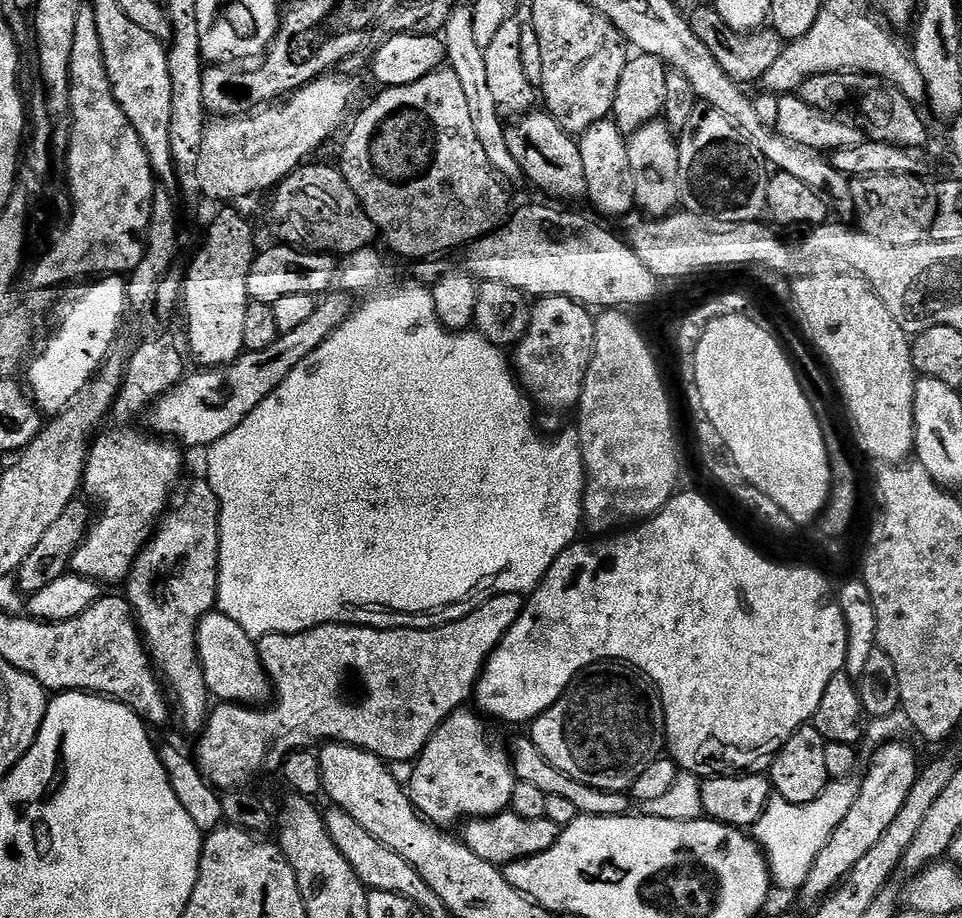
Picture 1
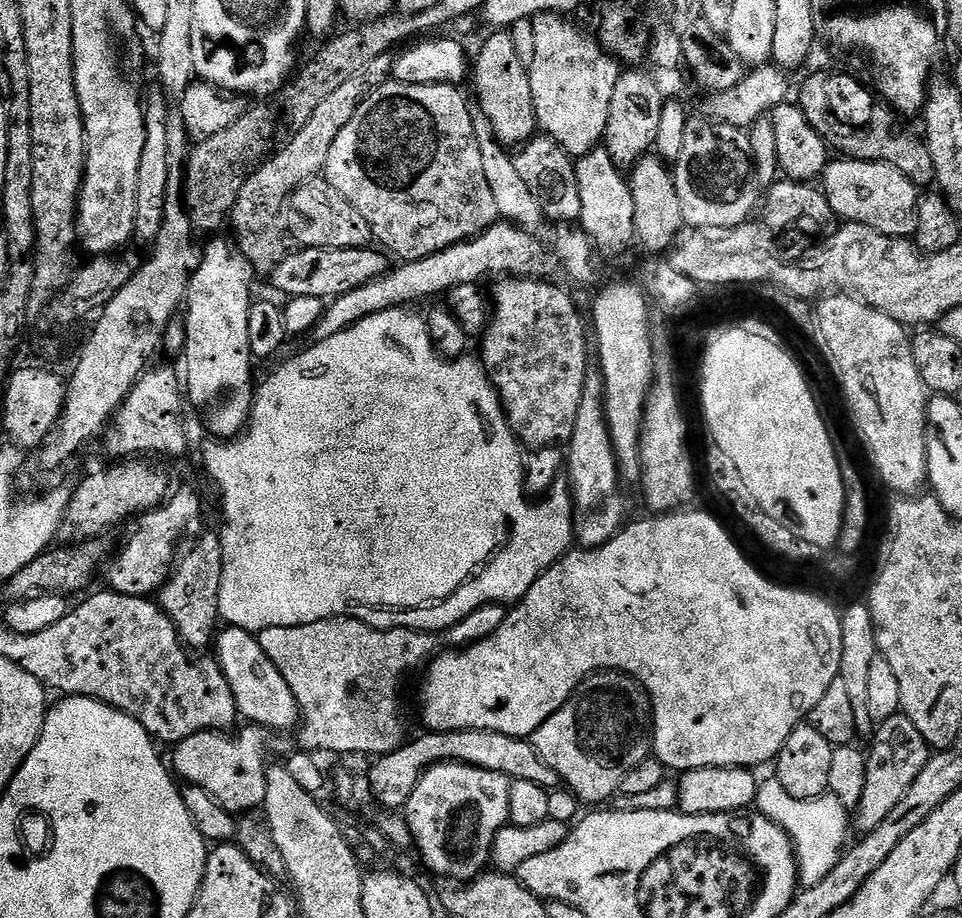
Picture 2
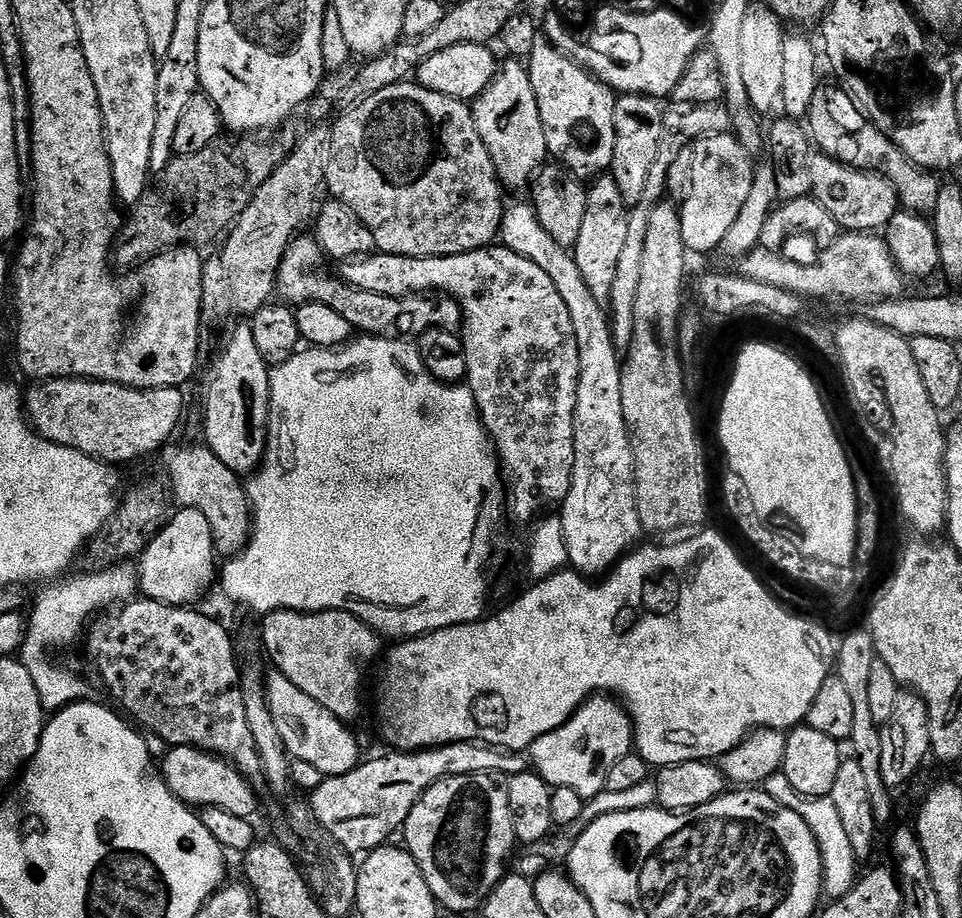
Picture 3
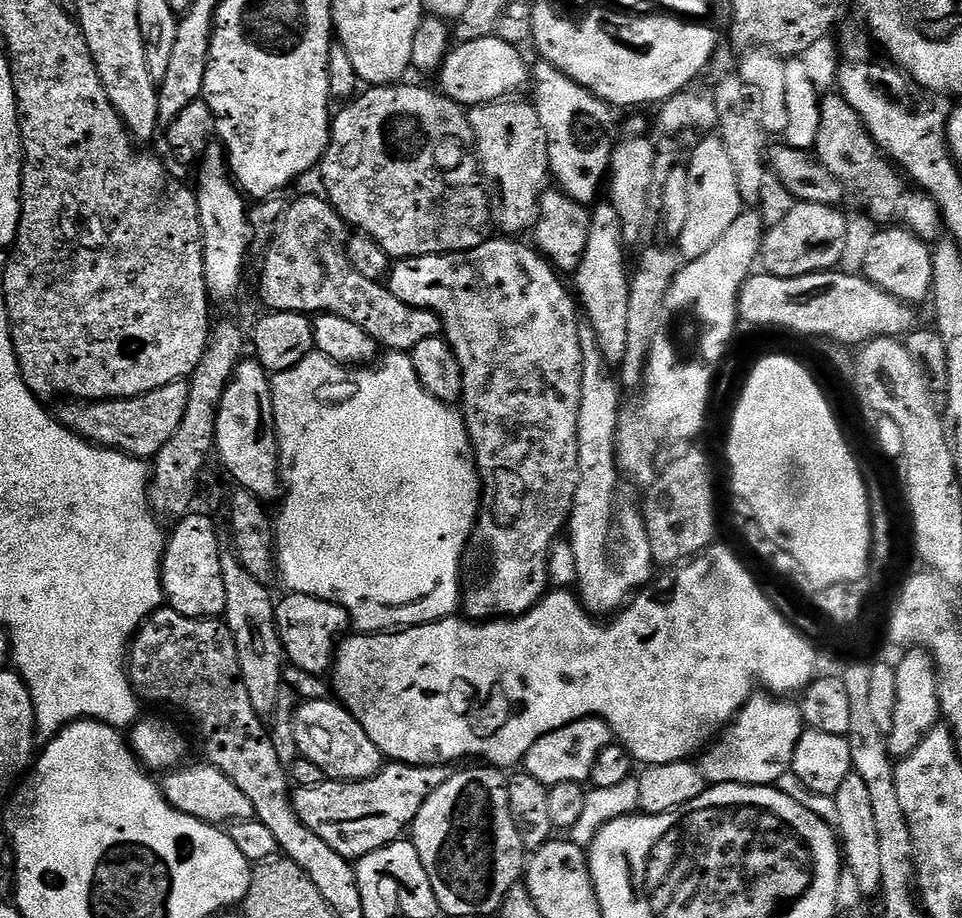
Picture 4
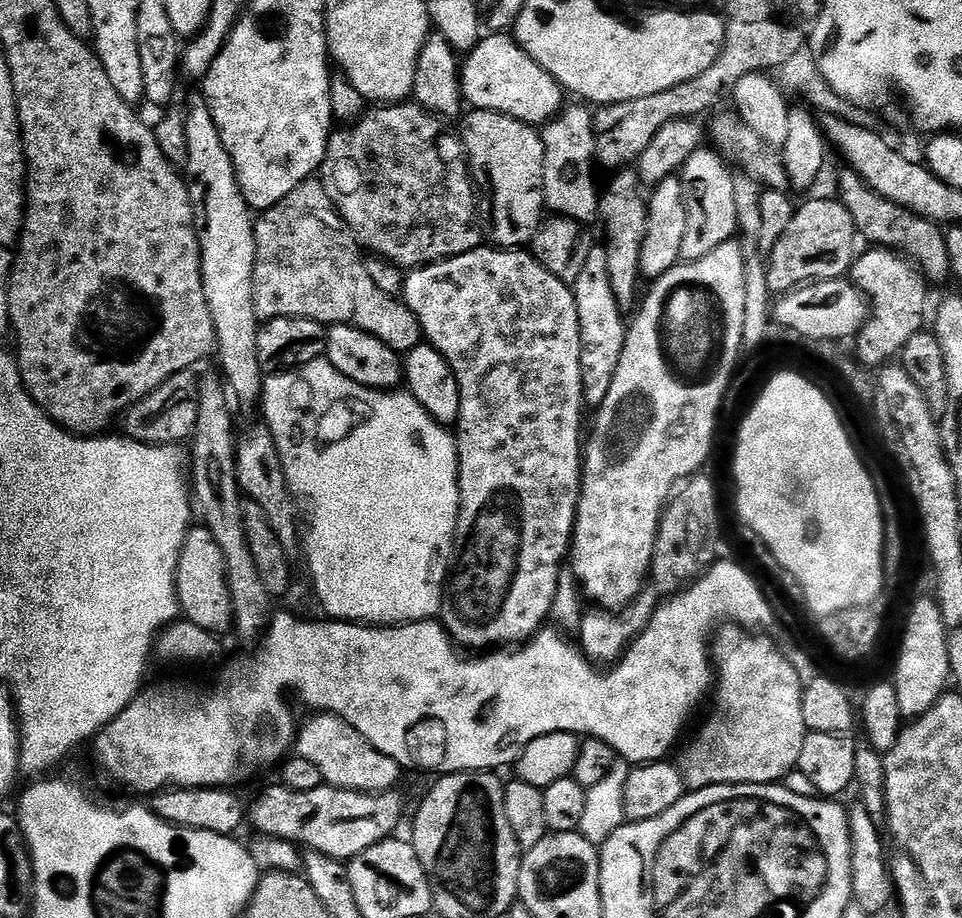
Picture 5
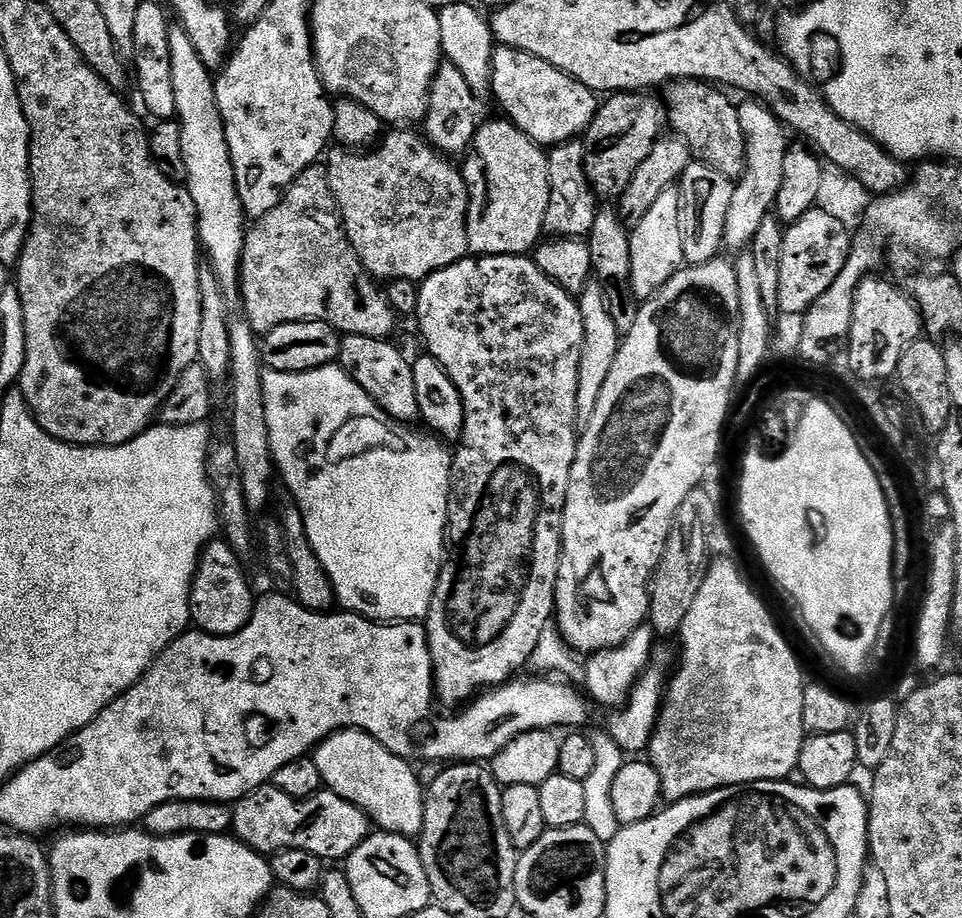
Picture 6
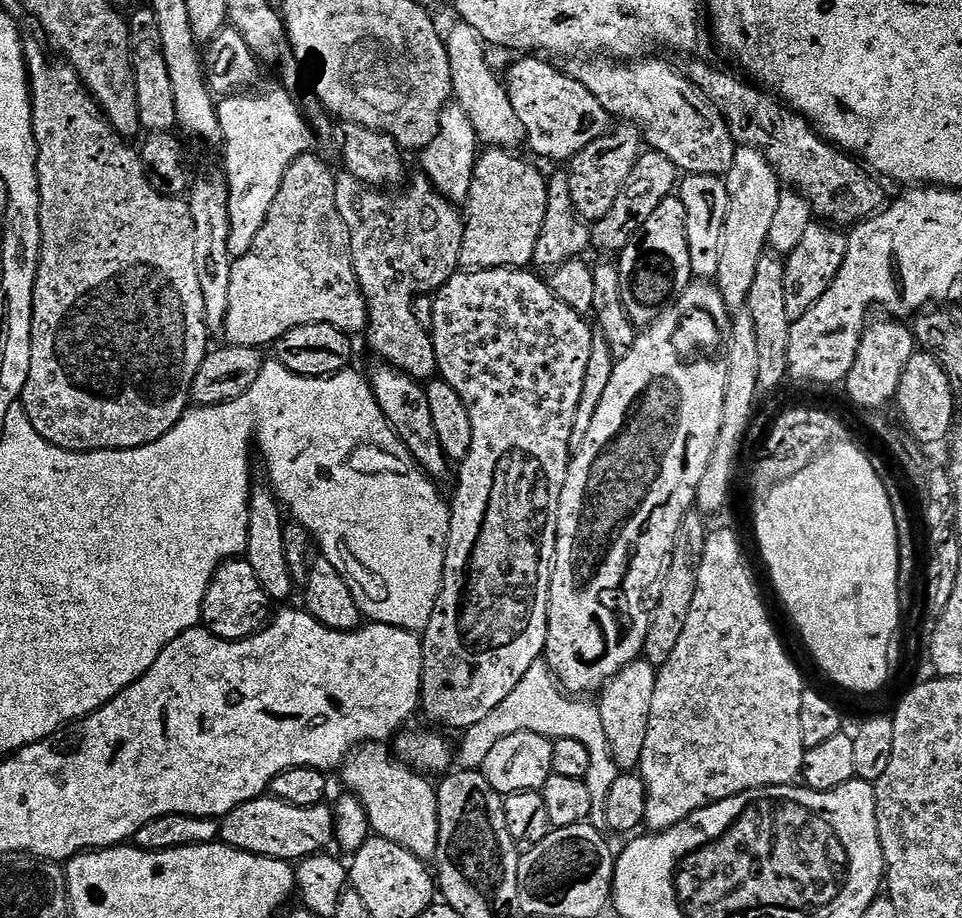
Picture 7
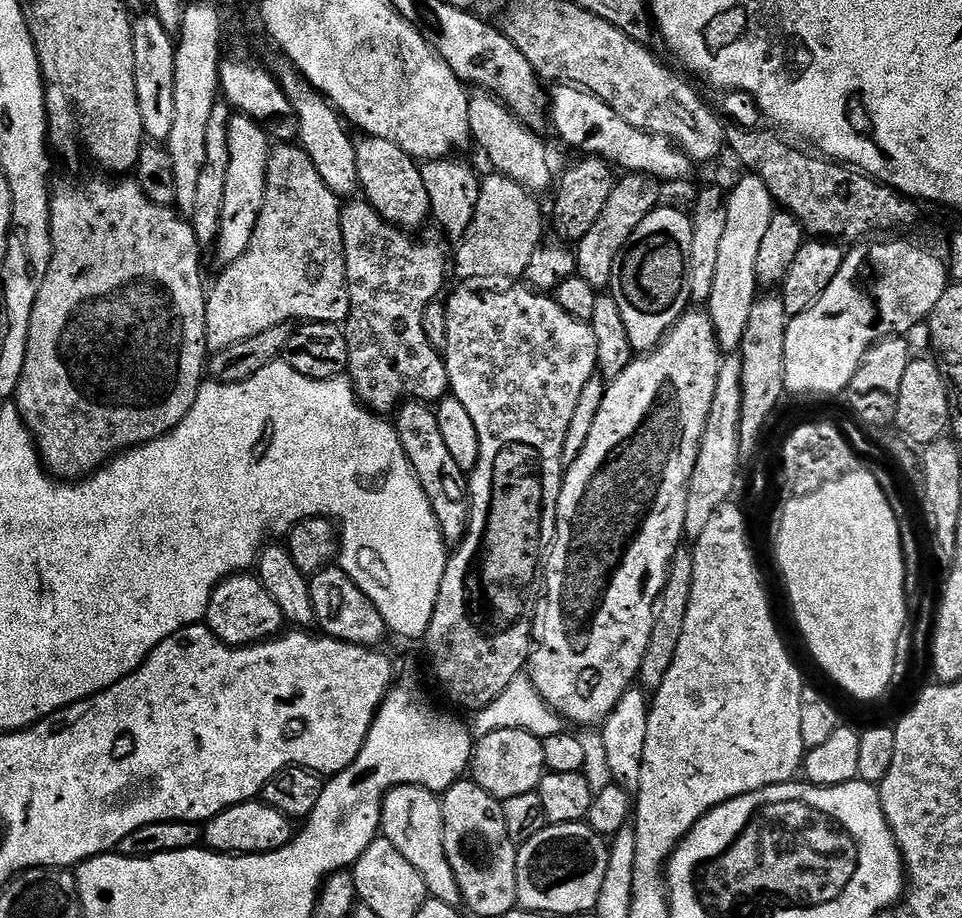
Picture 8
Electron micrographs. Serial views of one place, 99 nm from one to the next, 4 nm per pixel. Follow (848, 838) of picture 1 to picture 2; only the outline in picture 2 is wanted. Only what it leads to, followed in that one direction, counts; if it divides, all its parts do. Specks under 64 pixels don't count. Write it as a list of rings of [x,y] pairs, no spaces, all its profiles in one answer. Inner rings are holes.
[[[903,714],[894,718],[886,718],[875,729],[871,737],[872,749],[867,749],[868,765],[866,766],[866,787],[862,790],[862,802],[854,810],[854,828],[860,834],[865,834],[882,826],[890,810],[906,798],[906,790],[914,786],[914,778],[922,774],[922,766],[926,766],[930,755],[930,749],[918,734],[918,726],[910,722],[910,718]]]

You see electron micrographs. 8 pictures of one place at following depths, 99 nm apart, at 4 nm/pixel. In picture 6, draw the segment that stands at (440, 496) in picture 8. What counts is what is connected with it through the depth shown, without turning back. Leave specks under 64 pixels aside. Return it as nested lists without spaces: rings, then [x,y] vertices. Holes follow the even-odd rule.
[[[345,335],[340,342],[339,367],[381,408],[387,416],[394,418],[399,424],[415,425],[420,420],[418,410],[418,394],[414,391],[414,374],[412,360],[404,357],[392,345],[391,339],[379,340],[365,336]]]

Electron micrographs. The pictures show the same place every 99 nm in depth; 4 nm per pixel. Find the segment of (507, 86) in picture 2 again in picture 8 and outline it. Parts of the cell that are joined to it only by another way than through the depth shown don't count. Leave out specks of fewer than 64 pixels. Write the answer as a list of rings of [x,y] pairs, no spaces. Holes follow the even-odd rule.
[[[491,175],[481,179],[474,222],[470,222],[470,230],[455,245],[454,272],[456,268],[464,282],[492,280],[495,276],[523,277],[530,258],[534,258],[534,250],[542,243],[544,224],[546,228],[545,213],[544,216],[540,213],[540,204],[536,201],[539,199],[533,193],[510,178]]]

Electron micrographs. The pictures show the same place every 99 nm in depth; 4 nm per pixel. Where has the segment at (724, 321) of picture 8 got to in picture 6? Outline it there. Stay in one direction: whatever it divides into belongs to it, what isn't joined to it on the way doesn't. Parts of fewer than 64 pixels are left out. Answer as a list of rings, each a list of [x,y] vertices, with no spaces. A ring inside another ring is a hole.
[[[745,99],[745,104],[739,105],[738,122],[744,131],[744,145],[748,166],[740,179],[735,181],[730,198],[730,214],[726,214],[726,230],[724,243],[730,249],[744,250],[749,247],[758,234],[758,226],[773,211],[778,189],[782,187],[782,166],[790,147],[790,141],[784,137],[785,125],[780,123],[767,104],[755,99]]]

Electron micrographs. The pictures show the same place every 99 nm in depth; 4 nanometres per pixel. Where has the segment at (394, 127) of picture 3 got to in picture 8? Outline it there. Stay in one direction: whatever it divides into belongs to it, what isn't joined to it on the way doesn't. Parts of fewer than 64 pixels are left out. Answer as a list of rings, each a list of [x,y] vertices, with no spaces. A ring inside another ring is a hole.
[[[352,198],[347,201],[340,209],[340,229],[344,239],[344,261],[346,262],[346,278],[348,279],[348,293],[350,294],[350,314],[346,323],[343,325],[344,337],[348,343],[348,370],[347,375],[356,389],[357,397],[369,411],[377,415],[391,415],[396,408],[405,400],[420,400],[424,403],[439,402],[449,395],[448,375],[444,365],[443,355],[436,351],[426,338],[426,331],[423,329],[423,312],[429,303],[435,301],[440,295],[439,292],[444,288],[444,271],[449,271],[450,264],[444,261],[444,248],[436,240],[411,240],[409,233],[403,228],[397,228],[394,224],[387,224],[368,205],[368,201],[363,198]]]

